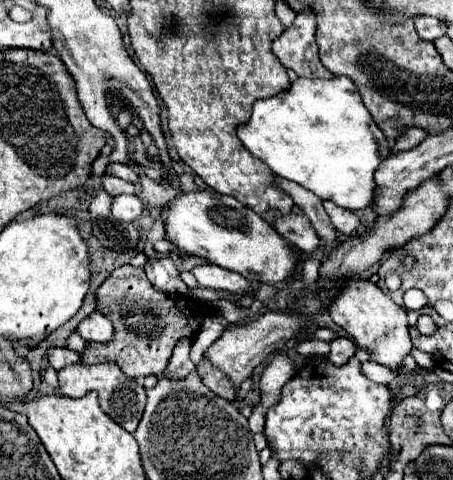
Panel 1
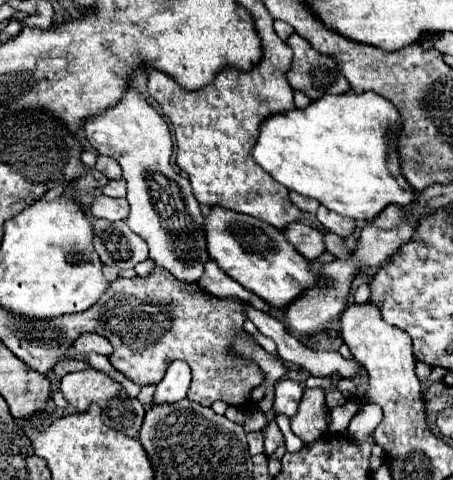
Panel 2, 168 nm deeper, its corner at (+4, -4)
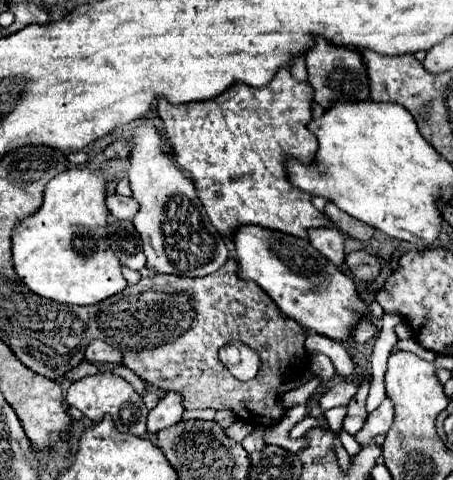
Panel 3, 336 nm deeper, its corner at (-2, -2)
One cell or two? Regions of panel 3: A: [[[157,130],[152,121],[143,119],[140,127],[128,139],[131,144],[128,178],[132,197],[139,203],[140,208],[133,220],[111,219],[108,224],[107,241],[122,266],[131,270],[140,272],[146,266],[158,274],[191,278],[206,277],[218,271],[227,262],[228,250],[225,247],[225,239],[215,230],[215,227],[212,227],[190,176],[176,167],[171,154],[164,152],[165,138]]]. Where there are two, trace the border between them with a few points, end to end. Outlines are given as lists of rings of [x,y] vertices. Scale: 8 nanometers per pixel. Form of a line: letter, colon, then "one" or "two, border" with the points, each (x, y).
A: two, border (132, 220), (132, 225), (140, 238), (146, 265)

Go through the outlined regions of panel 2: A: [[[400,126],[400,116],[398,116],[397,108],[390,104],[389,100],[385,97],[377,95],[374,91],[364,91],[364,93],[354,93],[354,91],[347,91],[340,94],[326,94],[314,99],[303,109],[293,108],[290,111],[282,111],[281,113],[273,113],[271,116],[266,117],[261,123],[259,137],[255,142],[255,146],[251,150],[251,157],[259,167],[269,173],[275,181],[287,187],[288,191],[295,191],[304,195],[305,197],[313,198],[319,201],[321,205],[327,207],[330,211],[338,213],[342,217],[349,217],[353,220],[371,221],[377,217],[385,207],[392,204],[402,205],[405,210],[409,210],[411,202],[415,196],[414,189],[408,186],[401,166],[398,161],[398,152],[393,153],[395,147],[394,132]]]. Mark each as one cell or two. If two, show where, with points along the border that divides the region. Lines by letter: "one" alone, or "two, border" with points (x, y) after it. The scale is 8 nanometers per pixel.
A: one

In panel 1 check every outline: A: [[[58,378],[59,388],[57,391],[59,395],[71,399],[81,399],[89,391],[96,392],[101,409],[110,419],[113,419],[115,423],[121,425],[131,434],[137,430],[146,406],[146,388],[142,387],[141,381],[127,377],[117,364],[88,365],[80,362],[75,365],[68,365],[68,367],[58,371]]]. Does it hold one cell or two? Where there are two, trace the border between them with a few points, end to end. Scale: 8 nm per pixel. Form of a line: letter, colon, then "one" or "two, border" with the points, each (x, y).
A: one

